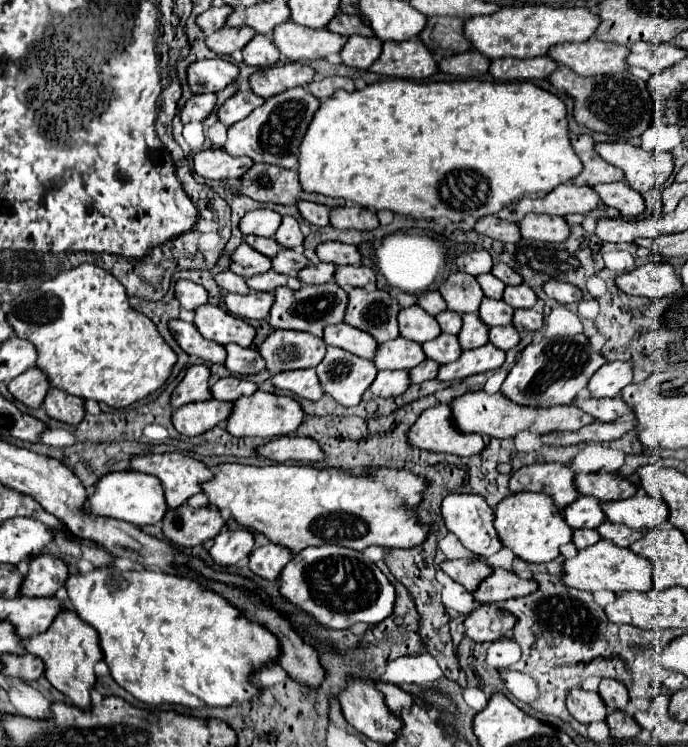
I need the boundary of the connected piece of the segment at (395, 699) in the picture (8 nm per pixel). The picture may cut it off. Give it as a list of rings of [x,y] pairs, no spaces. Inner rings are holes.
[[[376,684],[376,686],[378,686],[380,692],[386,696],[386,704],[388,704],[388,708],[390,708],[396,716],[400,714],[402,706],[414,704],[414,696],[408,694],[408,692],[404,692],[404,690],[400,690],[400,688],[396,688],[396,686],[390,686],[390,684]]]

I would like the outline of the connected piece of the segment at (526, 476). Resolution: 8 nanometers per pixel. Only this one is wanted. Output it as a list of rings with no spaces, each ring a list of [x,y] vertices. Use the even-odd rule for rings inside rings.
[[[530,464],[512,472],[510,492],[544,492],[552,496],[556,508],[564,510],[580,496],[572,480],[574,472],[566,464]]]

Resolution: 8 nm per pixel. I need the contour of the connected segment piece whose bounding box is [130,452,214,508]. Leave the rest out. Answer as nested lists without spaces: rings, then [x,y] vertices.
[[[178,452],[132,456],[130,468],[156,476],[164,486],[170,508],[178,508],[186,498],[198,494],[200,484],[214,476],[214,470],[206,468],[200,460]]]

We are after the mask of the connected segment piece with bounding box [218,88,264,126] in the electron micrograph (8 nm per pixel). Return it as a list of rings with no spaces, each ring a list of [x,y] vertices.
[[[250,88],[248,90],[240,90],[240,92],[236,92],[232,98],[228,98],[224,102],[224,106],[218,110],[218,118],[226,126],[232,126],[234,122],[246,118],[254,108],[258,108],[262,104],[264,104],[264,98],[256,96]]]

